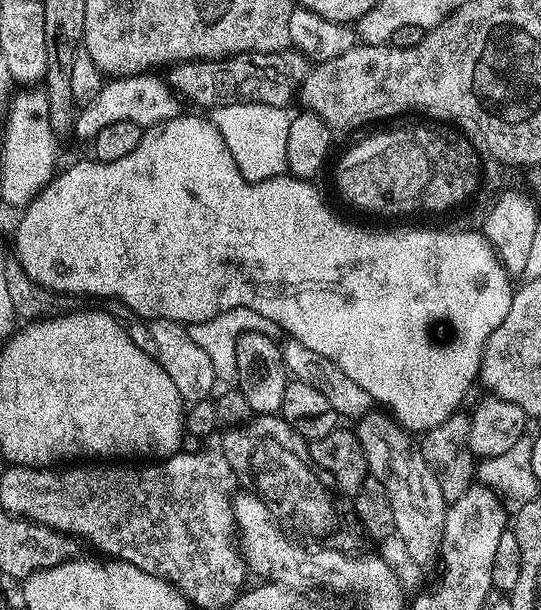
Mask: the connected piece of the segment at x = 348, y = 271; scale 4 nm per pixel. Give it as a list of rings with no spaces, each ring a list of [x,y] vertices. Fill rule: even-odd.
[[[182,113],[173,119],[167,119],[164,123],[158,124],[157,127],[149,127],[141,134],[138,145],[134,149],[134,153],[126,153],[126,157],[121,157],[118,161],[110,161],[109,163],[98,163],[91,157],[85,157],[81,163],[72,163],[68,168],[61,170],[52,176],[52,180],[42,188],[38,194],[28,202],[27,207],[23,208],[20,220],[16,223],[16,259],[19,269],[24,271],[26,277],[34,284],[39,285],[46,292],[57,291],[60,295],[89,295],[92,299],[102,299],[101,301],[116,300],[124,304],[133,316],[139,317],[145,321],[153,319],[165,319],[166,321],[174,321],[175,323],[201,323],[202,321],[210,321],[210,317],[218,317],[218,313],[226,313],[230,309],[238,309],[245,307],[246,309],[254,309],[254,313],[262,313],[262,317],[266,317],[270,321],[274,321],[274,325],[280,327],[281,332],[285,336],[302,341],[302,345],[306,345],[306,349],[314,349],[314,353],[322,353],[322,357],[326,357],[330,361],[334,361],[334,365],[338,365],[338,369],[342,369],[342,373],[346,373],[346,377],[350,377],[358,385],[362,385],[362,389],[372,399],[373,404],[388,407],[384,408],[387,414],[399,426],[403,427],[409,433],[423,433],[434,429],[434,425],[442,425],[442,421],[446,421],[446,417],[450,417],[455,411],[461,410],[461,403],[465,396],[466,389],[471,383],[477,382],[480,373],[480,362],[484,356],[484,346],[490,337],[490,333],[494,333],[494,329],[498,329],[498,325],[502,325],[502,321],[506,321],[506,313],[510,313],[510,305],[514,294],[514,283],[508,275],[507,271],[500,263],[496,250],[487,242],[483,234],[479,230],[467,229],[460,231],[454,235],[420,235],[420,231],[408,231],[408,235],[364,235],[364,231],[356,231],[347,225],[346,218],[338,217],[330,208],[324,204],[324,199],[320,196],[320,191],[309,180],[298,179],[291,174],[285,173],[276,175],[273,179],[263,179],[257,183],[243,179],[240,176],[236,162],[230,157],[230,151],[226,149],[225,142],[213,125],[211,118],[200,115],[188,115]]]

